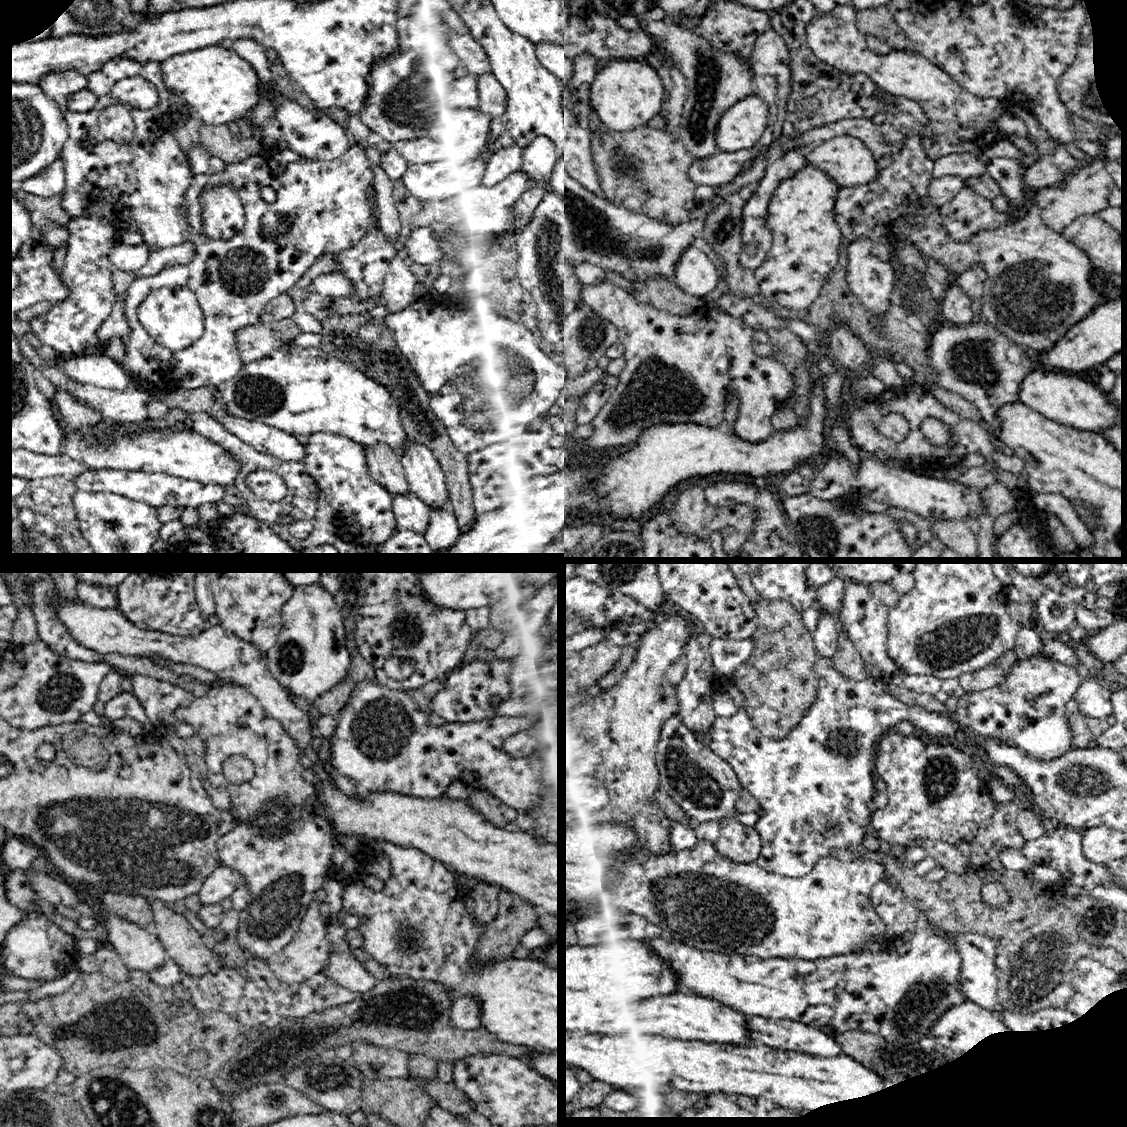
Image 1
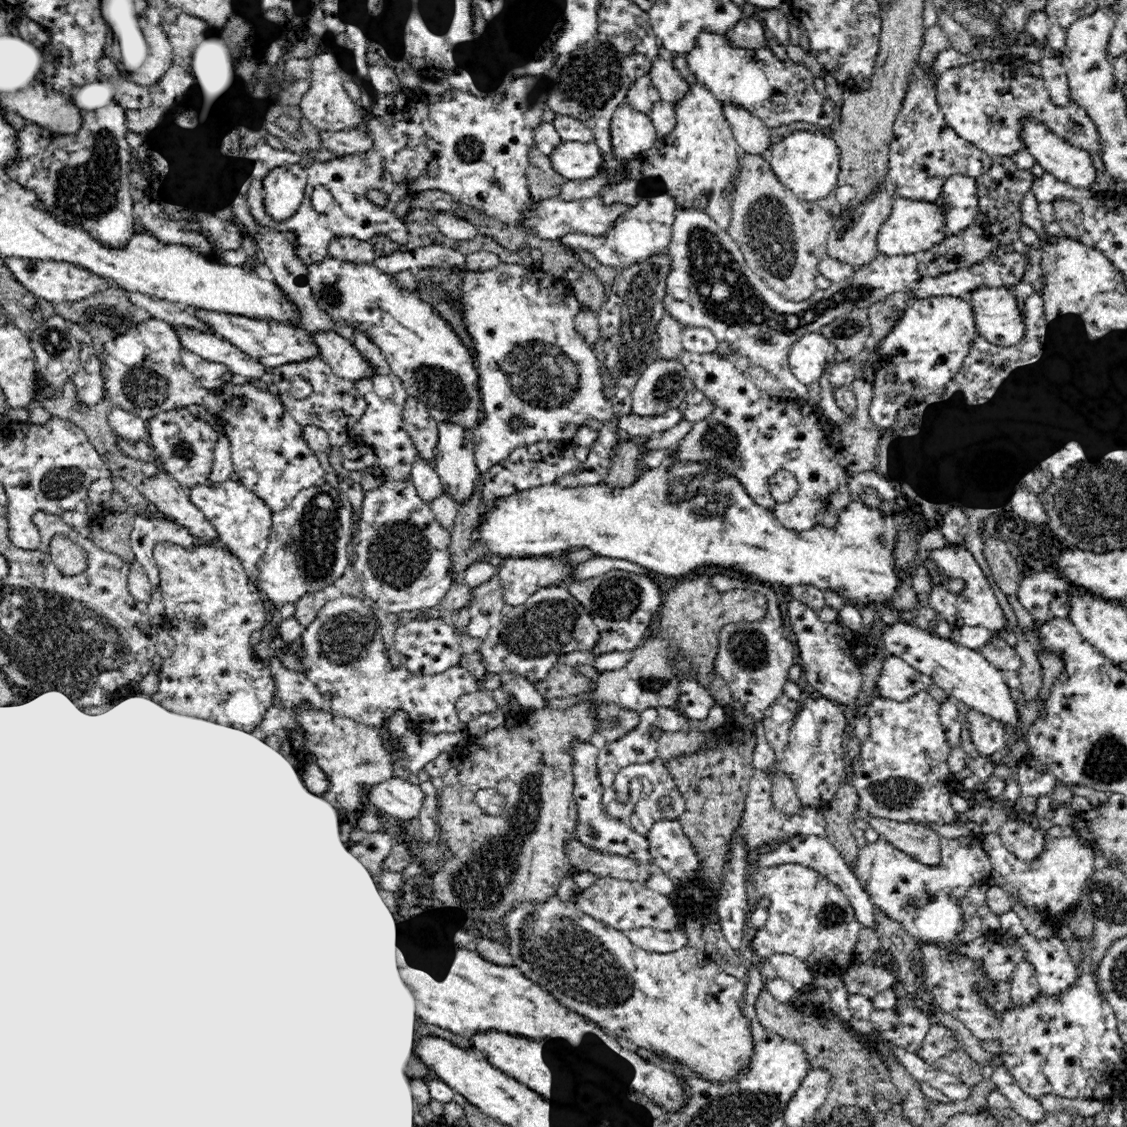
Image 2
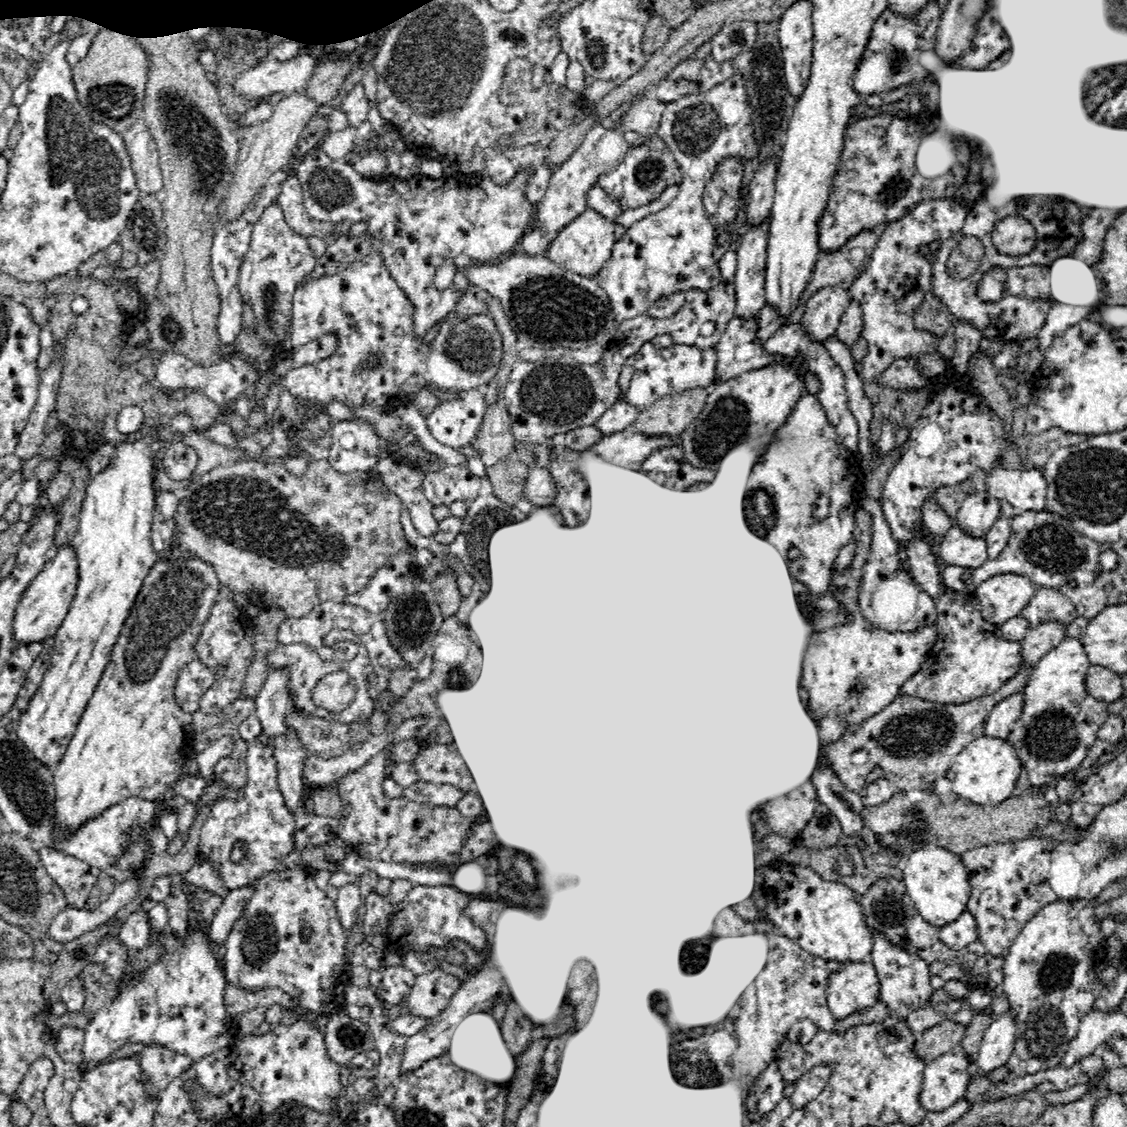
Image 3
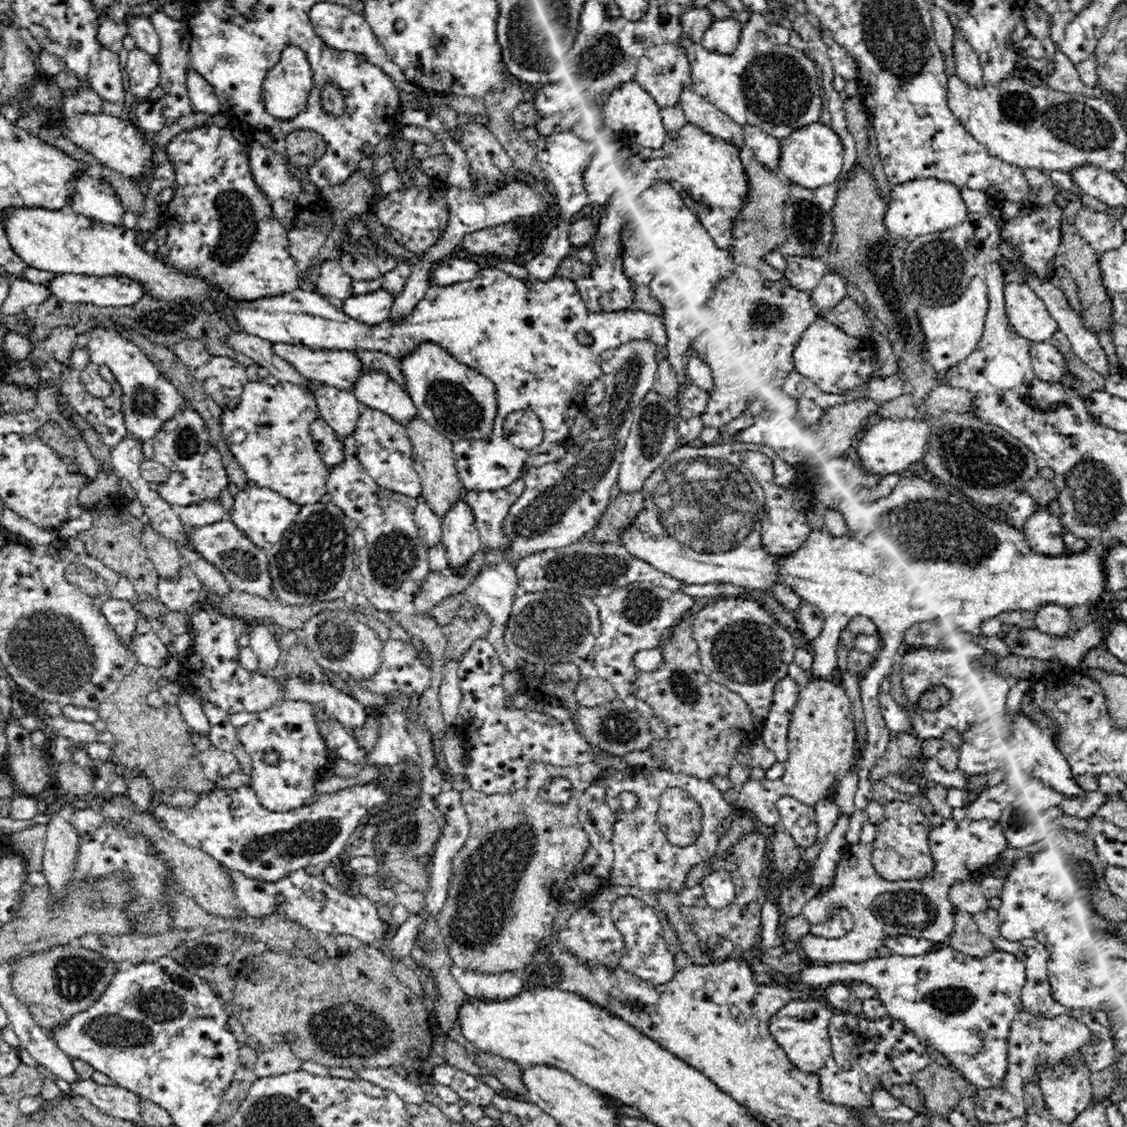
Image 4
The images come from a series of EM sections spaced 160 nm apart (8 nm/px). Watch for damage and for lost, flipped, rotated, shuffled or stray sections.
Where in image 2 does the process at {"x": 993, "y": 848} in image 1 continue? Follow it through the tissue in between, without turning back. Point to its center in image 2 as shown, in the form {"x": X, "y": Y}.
{"x": 865, "y": 979}

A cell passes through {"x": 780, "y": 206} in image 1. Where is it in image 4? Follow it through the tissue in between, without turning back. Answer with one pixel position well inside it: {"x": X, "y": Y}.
{"x": 953, "y": 332}

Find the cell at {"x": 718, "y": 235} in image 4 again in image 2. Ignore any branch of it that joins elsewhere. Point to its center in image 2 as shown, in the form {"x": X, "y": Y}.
{"x": 697, "y": 163}

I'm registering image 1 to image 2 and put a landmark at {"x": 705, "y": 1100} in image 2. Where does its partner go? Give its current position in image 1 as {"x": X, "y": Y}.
{"x": 894, "y": 993}

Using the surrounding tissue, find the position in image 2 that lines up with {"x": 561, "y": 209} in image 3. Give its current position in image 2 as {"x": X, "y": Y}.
{"x": 210, "y": 532}

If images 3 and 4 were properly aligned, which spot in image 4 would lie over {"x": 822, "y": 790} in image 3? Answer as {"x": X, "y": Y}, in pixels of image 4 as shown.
{"x": 810, "y": 321}

